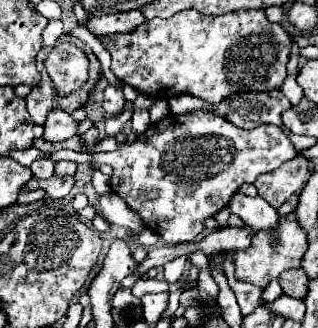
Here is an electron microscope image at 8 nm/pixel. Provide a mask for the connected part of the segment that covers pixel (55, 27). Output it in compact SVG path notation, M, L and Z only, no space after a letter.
M50 19L48 21L48 25L46 25L46 29L44 29L44 43L42 43L42 49L50 49L50 47L54 47L54 43L58 41L58 37L62 35L64 31L62 31L62 21L60 19Z

